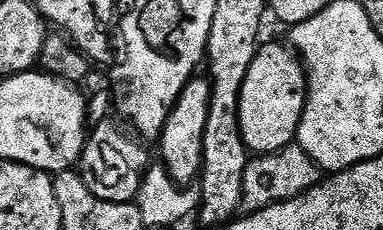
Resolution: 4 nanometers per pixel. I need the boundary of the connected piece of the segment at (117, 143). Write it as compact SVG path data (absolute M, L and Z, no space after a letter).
M117 119L114 120L102 120L95 128L93 125L89 129L76 171L88 186L88 190L96 194L96 198L104 202L128 204L137 201L138 191L146 176L146 170L152 163L152 157L146 153L147 145L141 139L135 138Z

